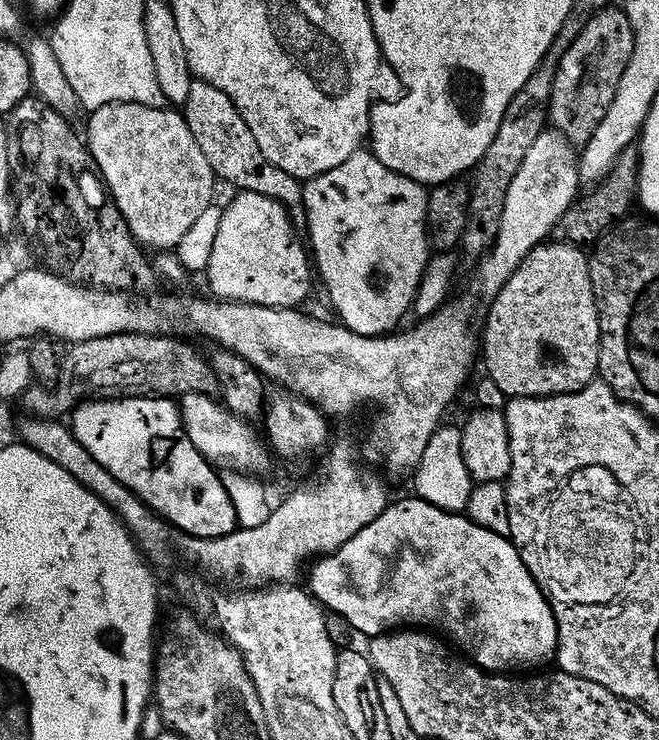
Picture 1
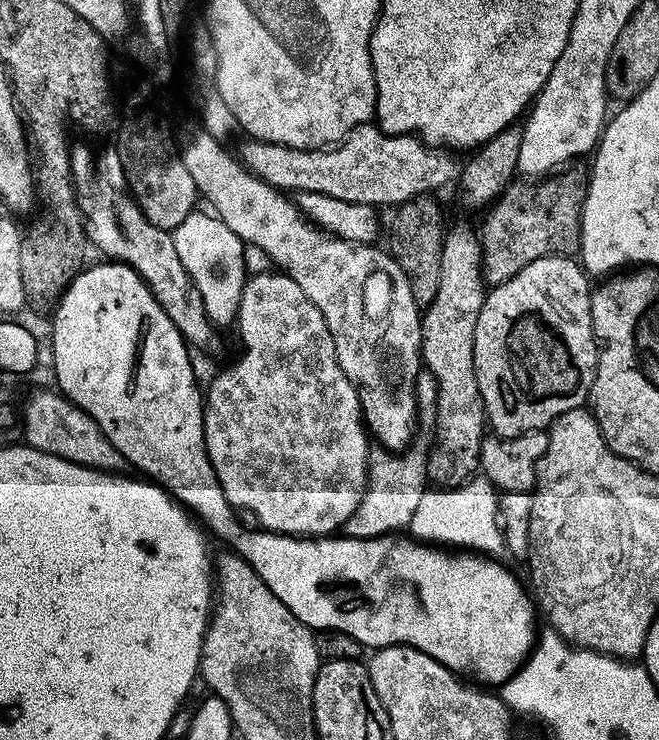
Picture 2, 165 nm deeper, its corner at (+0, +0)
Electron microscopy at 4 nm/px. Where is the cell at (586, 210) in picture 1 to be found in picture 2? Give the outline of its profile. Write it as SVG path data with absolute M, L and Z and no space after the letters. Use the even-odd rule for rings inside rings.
M568 166L535 182L513 182L493 200L478 227L485 285L504 284L522 266L547 256L575 257L580 250L580 215L588 193L589 169Z

